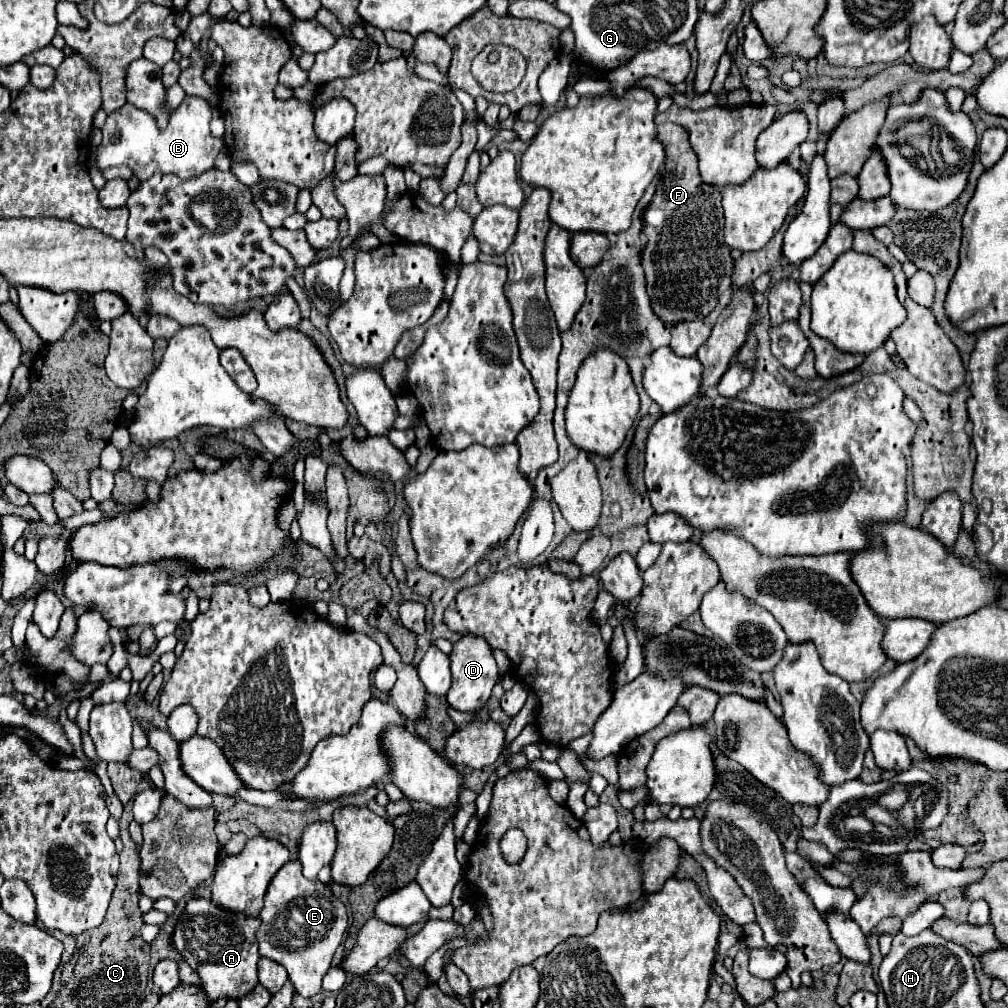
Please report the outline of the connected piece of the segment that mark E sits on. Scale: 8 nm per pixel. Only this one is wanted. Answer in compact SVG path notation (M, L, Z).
M291 860L273 876L259 918L259 954L275 960L287 970L297 994L305 998L317 996L321 992L321 978L329 970L331 958L347 928L345 906L333 896L327 884L319 880L307 880L301 874L299 860Z

